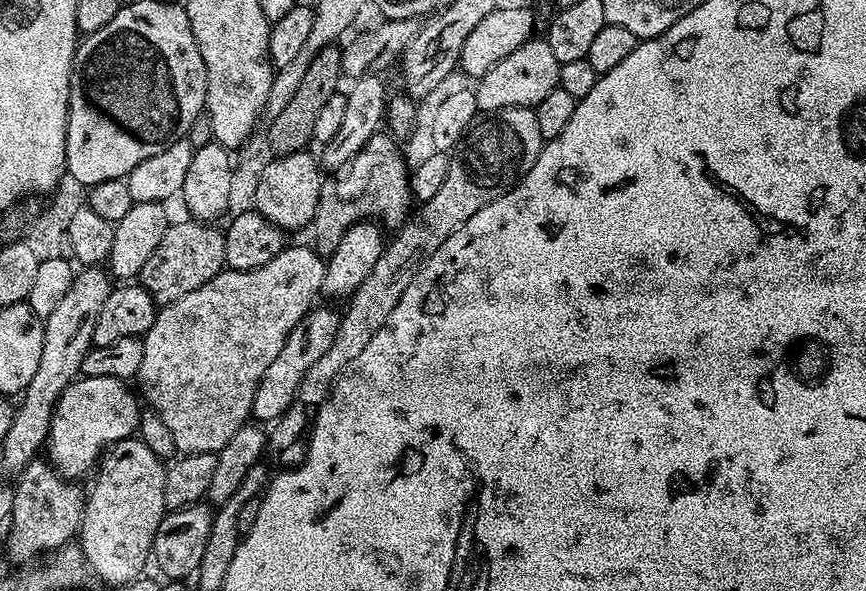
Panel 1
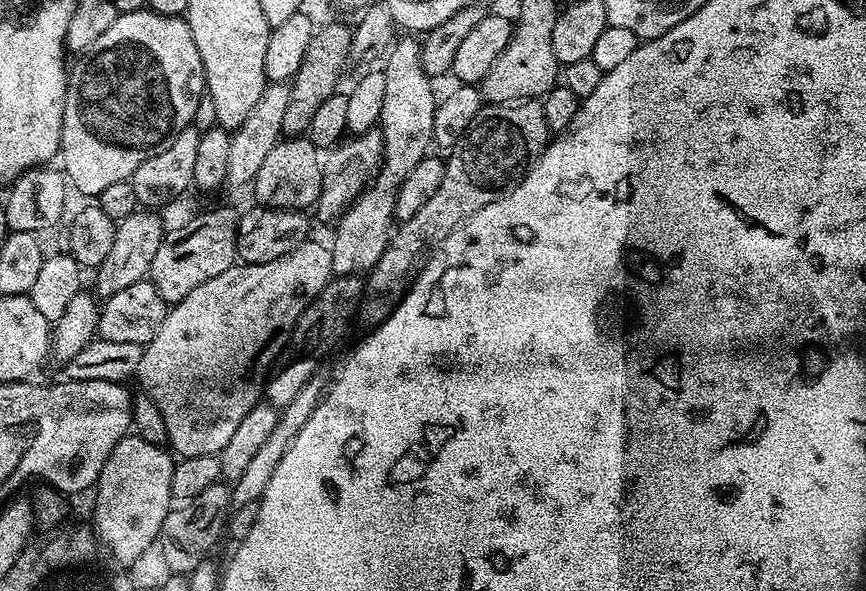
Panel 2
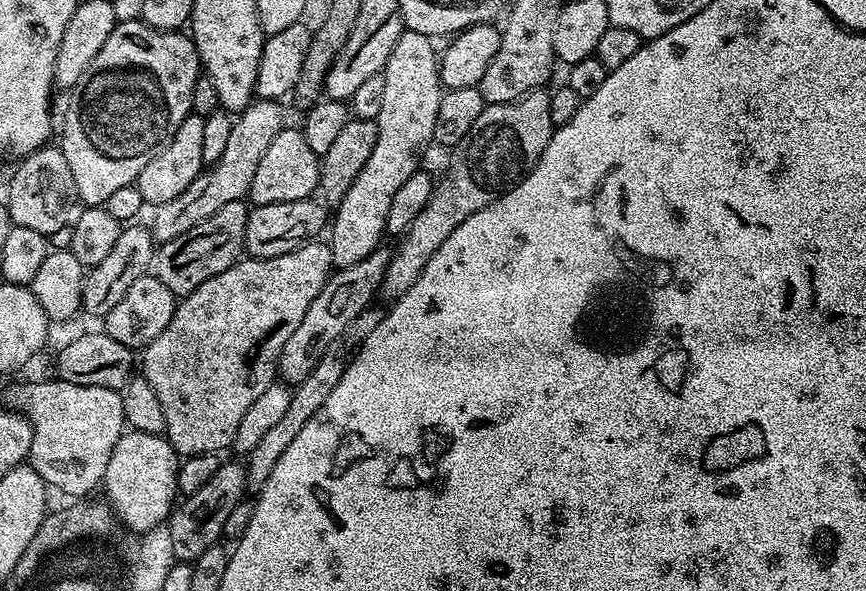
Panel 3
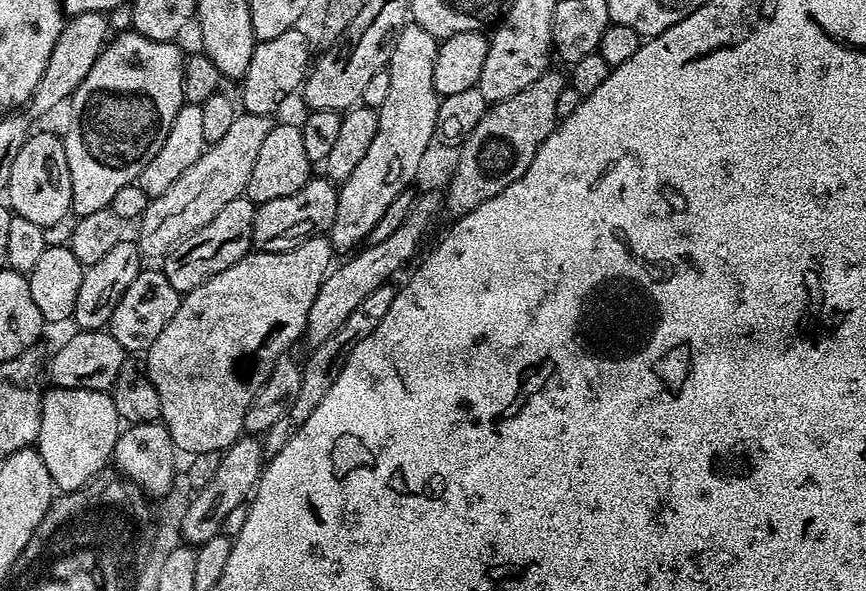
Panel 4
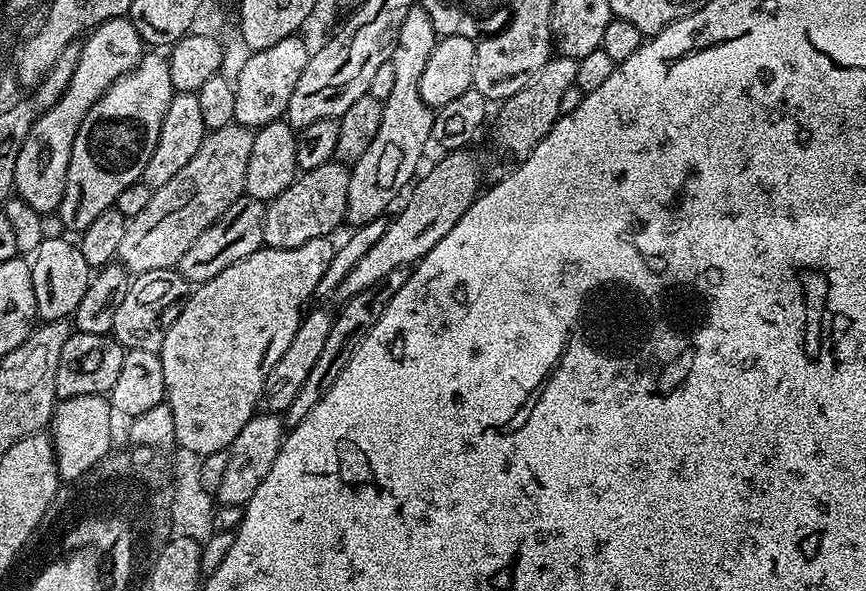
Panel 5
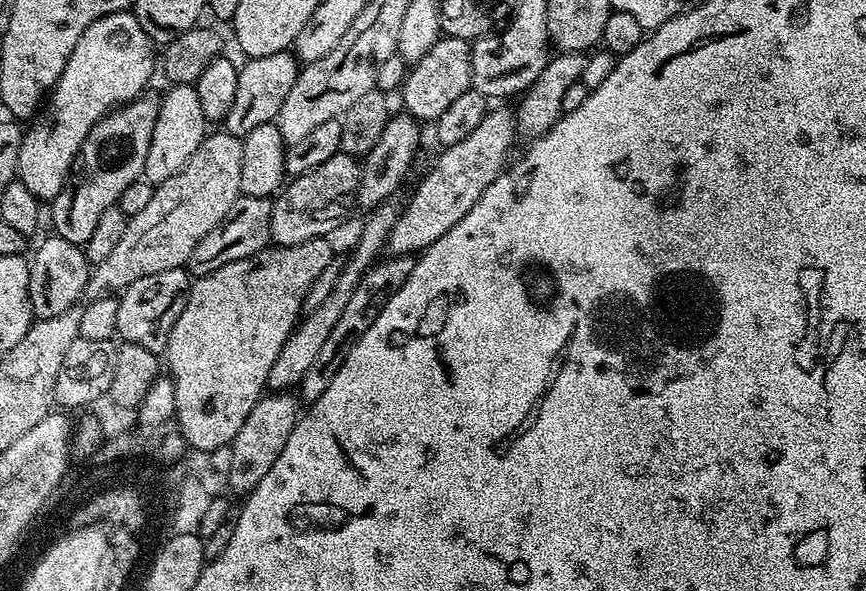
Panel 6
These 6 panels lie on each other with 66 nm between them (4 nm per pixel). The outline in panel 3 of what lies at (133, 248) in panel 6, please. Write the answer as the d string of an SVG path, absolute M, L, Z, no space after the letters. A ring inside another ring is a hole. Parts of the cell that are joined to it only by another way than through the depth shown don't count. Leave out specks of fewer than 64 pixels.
M253 99L252 103L233 119L230 138L226 142L226 150L222 150L222 158L205 167L190 186L174 202L166 202L155 209L156 217L150 221L153 237L163 242L178 238L186 230L198 226L206 218L210 218L226 202L244 200L248 196L250 186L254 182L254 173L258 171L258 162L262 162L262 154L270 147L270 142L286 127L281 105L274 100Z

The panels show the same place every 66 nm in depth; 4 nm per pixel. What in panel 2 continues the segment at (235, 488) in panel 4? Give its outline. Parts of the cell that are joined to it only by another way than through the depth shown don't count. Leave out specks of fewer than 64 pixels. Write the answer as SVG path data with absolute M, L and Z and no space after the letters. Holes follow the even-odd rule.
M221 482L214 486L206 486L198 498L183 501L166 514L166 522L162 522L162 530L158 543L166 556L167 565L172 574L187 574L198 566L198 562L209 559L213 555L212 547L219 542L226 528L230 511L230 488Z

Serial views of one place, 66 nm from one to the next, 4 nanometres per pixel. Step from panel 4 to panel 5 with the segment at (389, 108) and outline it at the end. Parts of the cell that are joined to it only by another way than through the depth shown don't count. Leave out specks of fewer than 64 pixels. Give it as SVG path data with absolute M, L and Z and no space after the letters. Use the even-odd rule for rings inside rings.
M419 6L411 8L406 14L406 22L402 22L402 30L398 30L396 48L392 51L390 62L394 66L394 87L384 100L382 126L378 126L378 134L374 134L374 142L370 142L366 154L362 154L362 158L358 158L350 168L346 217L349 225L374 222L374 218L385 215L389 211L387 208L395 202L396 195L400 191L403 193L417 175L416 167L424 156L424 147L432 140L434 115L433 108L422 102L420 83L422 70L426 70L426 62L430 54L434 54L437 39L434 22L430 22L426 10Z

